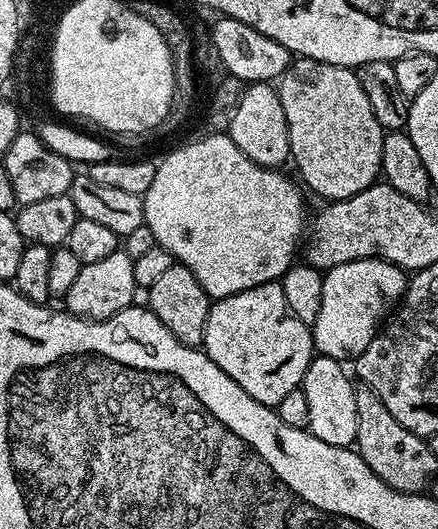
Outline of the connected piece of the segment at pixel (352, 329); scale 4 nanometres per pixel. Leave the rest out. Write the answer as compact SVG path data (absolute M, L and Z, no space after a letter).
M361 259L331 267L322 280L324 294L320 297L320 317L316 317L312 328L315 352L339 361L357 360L405 295L407 272L386 259Z

